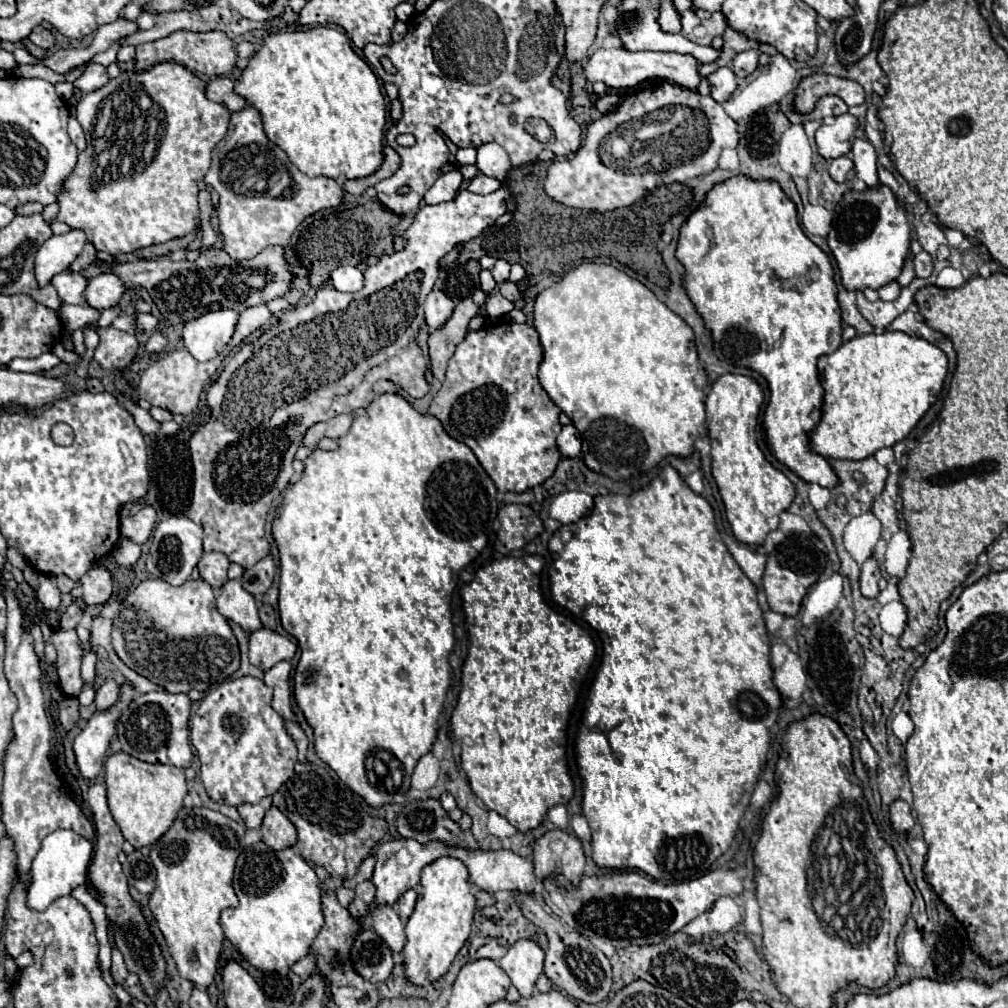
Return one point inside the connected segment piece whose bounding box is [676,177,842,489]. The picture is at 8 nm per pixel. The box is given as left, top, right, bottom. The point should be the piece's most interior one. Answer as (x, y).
(767, 293)

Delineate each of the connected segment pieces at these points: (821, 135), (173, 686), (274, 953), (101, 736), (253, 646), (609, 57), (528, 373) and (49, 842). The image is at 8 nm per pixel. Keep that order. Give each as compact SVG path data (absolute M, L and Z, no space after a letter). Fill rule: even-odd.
M850 113L834 117L830 123L824 123L816 131L816 145L824 159L836 159L848 155L852 149L854 131L858 127L858 119Z
M160 579L142 581L120 607L118 617L114 619L112 645L118 657L136 673L148 677L158 687L168 693L188 693L190 689L208 691L210 687L226 681L240 667L238 641L226 621L216 609L216 595L204 579L188 579L186 583L174 587Z
M260 845L248 847L240 853L236 863L234 891L240 899L240 905L222 911L220 923L226 939L230 939L230 943L238 947L238 951L244 955L244 959L250 965L254 965L260 971L282 971L282 969L290 969L296 961L304 959L310 953L312 941L318 935L320 927L324 925L324 917L320 909L322 889L318 875L310 867L310 863L306 863L292 849L270 853L270 849L264 851Z
M124 681L120 685L120 699L116 701L116 705L112 705L112 709L94 711L86 729L82 729L82 733L76 737L74 753L76 753L76 763L82 777L96 779L100 775L106 761L110 739L116 733L116 723L122 711L134 699L134 693L136 693L136 687L130 681Z
M260 627L250 633L250 663L268 671L278 661L290 661L298 645L294 639L284 637L270 627Z
M598 49L590 59L582 63L584 75L590 83L602 81L608 87L624 89L624 87L636 87L648 79L668 79L672 83L678 83L686 89L696 91L700 85L700 73L698 73L698 61L692 55L682 53L654 53L654 51L628 51L628 49Z
M500 323L494 327L482 327L480 331L468 333L466 339L456 347L448 363L442 389L430 403L430 415L442 423L450 437L464 441L474 451L480 465L502 493L524 493L536 485L542 485L548 477L552 477L558 461L562 459L556 445L556 437L562 429L558 423L560 409L548 397L548 393L544 393L538 381L540 361L542 345L534 327L526 323Z
M58 829L54 833L50 833L42 841L40 851L32 861L32 867L30 867L32 881L26 891L26 905L34 911L44 911L54 899L70 895L70 891L74 887L84 885L86 877L88 877L88 865L92 861L92 853L94 853L92 843L74 831Z

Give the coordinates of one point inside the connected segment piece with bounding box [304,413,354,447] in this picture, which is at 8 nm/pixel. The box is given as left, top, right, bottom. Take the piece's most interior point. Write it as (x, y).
(335, 428)

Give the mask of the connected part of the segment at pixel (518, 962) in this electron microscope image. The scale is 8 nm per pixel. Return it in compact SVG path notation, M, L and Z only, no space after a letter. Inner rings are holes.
M532 939L516 941L500 959L500 967L522 997L532 997L536 979L544 967L544 951Z

